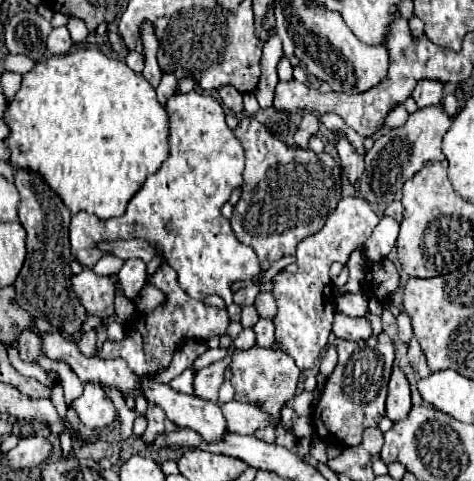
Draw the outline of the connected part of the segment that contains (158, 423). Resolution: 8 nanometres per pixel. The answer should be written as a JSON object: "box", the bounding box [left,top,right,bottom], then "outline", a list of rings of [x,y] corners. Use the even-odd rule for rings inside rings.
{"box":[143,406,177,442],"outline":[[[149,406],[147,408],[147,412],[145,412],[145,416],[147,416],[147,430],[145,430],[145,434],[143,434],[143,440],[145,442],[151,442],[159,432],[167,432],[167,430],[177,430],[177,426],[171,422],[171,420],[167,420],[167,416],[165,416],[165,412],[159,408],[159,406]]]}

